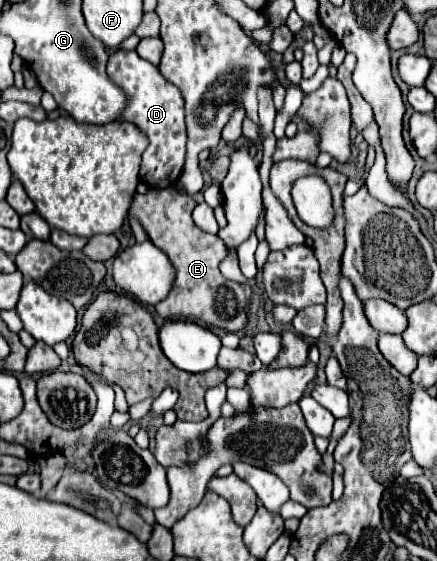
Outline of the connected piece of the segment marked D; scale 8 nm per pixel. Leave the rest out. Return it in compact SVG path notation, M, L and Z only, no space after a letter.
M115 50L107 62L107 74L115 84L119 84L129 98L129 104L123 112L123 120L133 122L149 140L141 156L141 180L151 188L167 188L177 184L183 164L185 164L185 146L187 146L187 128L185 128L185 110L179 88L167 82L159 68L143 60L135 50Z

